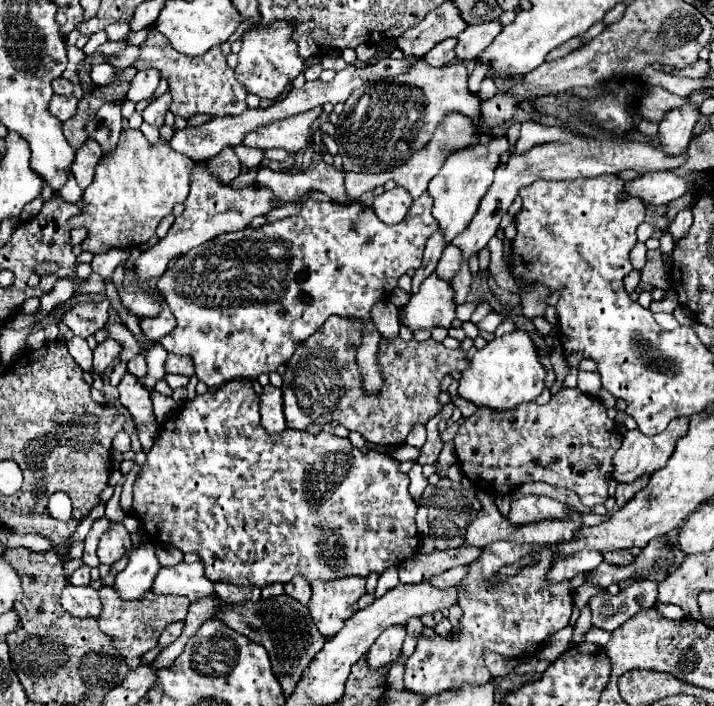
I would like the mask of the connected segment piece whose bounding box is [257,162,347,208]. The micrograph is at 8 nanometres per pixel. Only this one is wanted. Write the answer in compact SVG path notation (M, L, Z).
M325 162L311 164L307 170L299 170L297 174L287 174L285 170L273 172L271 168L261 166L257 172L257 182L273 192L273 208L295 202L309 190L321 190L341 204L347 202L343 190L343 172L327 166Z

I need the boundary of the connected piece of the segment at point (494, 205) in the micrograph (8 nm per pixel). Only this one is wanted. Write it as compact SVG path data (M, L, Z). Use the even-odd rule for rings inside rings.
M575 138L571 142L547 142L547 144L537 144L525 154L513 154L505 164L499 164L495 170L495 180L489 186L487 194L481 198L479 210L467 230L457 236L455 246L463 250L465 262L455 278L451 279L452 287L455 288L455 302L463 304L469 286L472 283L472 273L469 268L469 260L479 250L487 246L487 242L495 236L501 218L507 214L507 208L515 200L517 192L521 186L531 184L535 178L547 178L547 180L571 180L571 178L585 178L585 176L601 176L601 174L617 174L623 170L635 170L639 174L643 172L659 172L659 170L673 170L679 168L687 162L689 150L683 150L681 154L675 156L665 156L663 148L655 140L609 140L609 142L599 142L591 138Z

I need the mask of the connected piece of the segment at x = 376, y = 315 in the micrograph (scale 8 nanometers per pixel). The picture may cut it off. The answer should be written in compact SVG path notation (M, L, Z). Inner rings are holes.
M385 300L375 304L375 308L371 308L371 320L385 338L399 334L399 310L393 302Z

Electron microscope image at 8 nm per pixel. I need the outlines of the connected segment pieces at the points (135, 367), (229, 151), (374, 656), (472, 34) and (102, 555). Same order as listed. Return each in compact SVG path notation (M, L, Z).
M137 354L133 360L129 360L129 372L133 374L133 376L137 376L139 380L147 374L147 366L145 366L145 356L143 354Z
M223 148L223 152L219 152L219 156L213 156L211 160L205 162L207 170L221 182L221 184L229 184L231 180L235 180L241 172L241 162L237 160L237 154L233 148Z
M405 626L399 628L387 628L375 642L373 646L369 648L369 654L367 654L367 662L371 664L371 668L379 668L379 666L385 666L385 664L391 664L397 654L401 652L401 646L403 646L403 640L407 636L407 630Z
M491 20L479 26L467 26L459 36L457 36L457 46L455 46L455 54L461 60L475 60L479 56L479 52L483 52L483 48L487 48L495 36L501 32L501 24L499 20Z
M113 522L99 538L99 546L97 546L97 556L101 564L115 564L131 546L131 538L127 528L123 526L123 522Z

